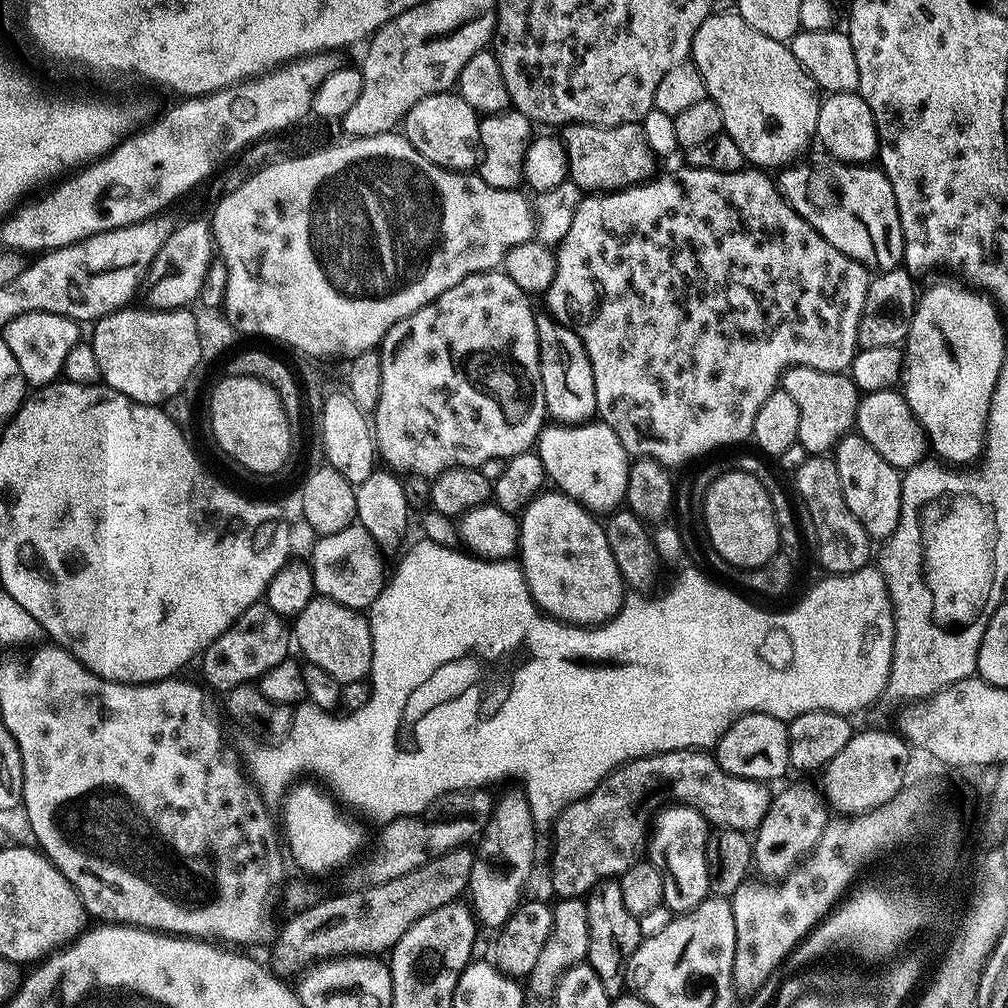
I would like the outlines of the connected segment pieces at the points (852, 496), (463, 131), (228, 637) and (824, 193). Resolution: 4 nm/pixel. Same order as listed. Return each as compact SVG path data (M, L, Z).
M849 434L840 439L834 449L834 459L838 470L838 482L842 486L842 494L846 498L846 506L850 506L850 514L864 524L873 541L883 542L895 532L900 521L900 482L901 473L870 442L866 442L858 434Z
M455 91L439 92L418 102L405 114L403 123L409 124L406 135L418 154L422 154L439 168L472 170L477 167L480 142L478 113Z
M266 602L251 604L227 630L202 654L204 680L221 694L227 694L239 684L259 681L271 668L289 659L290 628L285 617L278 615Z
M827 162L828 164L822 165L821 168L811 168L810 165L804 163L785 167L779 173L781 176L780 180L778 176L778 187L784 199L803 220L810 222L810 226L818 230L818 234L822 234L822 238L826 238L826 242L842 250L842 254L846 254L852 260L857 260L869 270L879 269L881 267L880 255L891 248L892 240L888 236L879 236L878 233L872 232L870 222L872 218L882 220L888 212L892 214L896 210L894 190L891 189L888 179L884 177L883 171L876 166L868 168L872 166L843 162Z

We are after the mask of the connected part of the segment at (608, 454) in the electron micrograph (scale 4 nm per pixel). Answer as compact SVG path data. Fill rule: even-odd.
M581 422L575 426L545 426L541 428L538 437L538 455L544 467L545 477L552 480L557 489L563 490L571 500L587 508L593 514L611 513L621 507L627 494L627 476L630 464L629 453L625 452L620 440L610 430L608 424L603 422ZM576 462L576 474L569 474L572 464Z

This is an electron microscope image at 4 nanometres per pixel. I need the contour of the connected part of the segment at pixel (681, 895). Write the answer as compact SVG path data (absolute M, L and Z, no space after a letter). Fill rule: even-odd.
M668 806L665 812L657 811L654 816L656 829L652 832L652 855L650 860L661 872L664 883L665 905L672 907L673 913L680 914L693 910L709 899L708 867L706 866L706 846L710 835L710 825L701 812L687 806Z

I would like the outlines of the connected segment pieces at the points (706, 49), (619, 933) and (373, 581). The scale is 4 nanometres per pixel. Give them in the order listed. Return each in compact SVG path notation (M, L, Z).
M716 10L713 11L712 15L706 18L706 22L702 22L702 26L698 26L698 30L694 34L690 59L706 82L708 96L716 103L718 110L722 110L724 131L728 133L730 138L734 138L734 142L738 142L738 150L742 150L745 161L747 161L749 165L755 166L760 170L772 170L768 168L776 167L776 169L779 169L781 166L791 165L803 157L800 155L807 150L808 143L813 143L816 134L822 93L820 89L817 88L814 78L810 78L810 74L806 74L806 70L798 62L798 58L794 58L791 47L789 47L785 41L766 38L766 34L758 34L758 30L754 30L754 26L747 24L735 11L720 12L720 10Z
M609 883L597 884L586 896L588 929L590 930L586 963L593 968L594 974L602 982L606 994L615 998L625 991L628 959L640 945L642 931L640 932L641 921L632 916L630 910L626 910L626 905L618 898L617 889L609 888L606 884Z
M359 522L338 530L338 534L321 536L312 548L310 569L312 587L319 595L329 596L347 608L367 610L378 598L386 583L382 549L374 542L370 530L363 528Z

